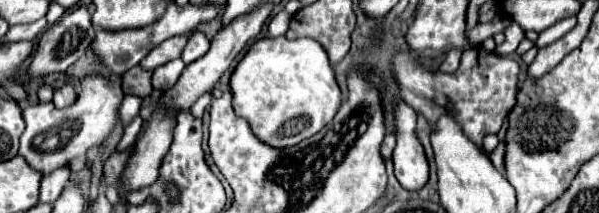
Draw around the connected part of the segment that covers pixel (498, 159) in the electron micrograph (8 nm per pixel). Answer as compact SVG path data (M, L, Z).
M501 141L496 149L489 154L490 160L493 162L493 165L505 175L505 165L504 165L504 156L505 156L505 144Z

